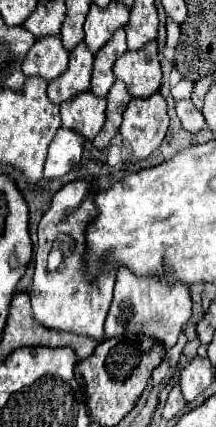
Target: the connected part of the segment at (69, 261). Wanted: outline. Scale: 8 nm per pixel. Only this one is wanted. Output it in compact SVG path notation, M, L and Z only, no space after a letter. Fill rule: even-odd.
M71 181L63 185L53 201L49 211L39 221L37 229L37 251L35 251L35 273L33 283L29 289L33 319L43 325L45 329L53 331L69 331L77 335L87 335L97 343L105 341L103 323L107 317L107 309L113 297L115 275L109 273L101 275L95 285L85 283L85 275L81 275L81 255L85 251L85 227L87 221L97 213L93 207L93 187L89 181ZM51 251L61 251L61 259L57 267L51 269L49 255Z

